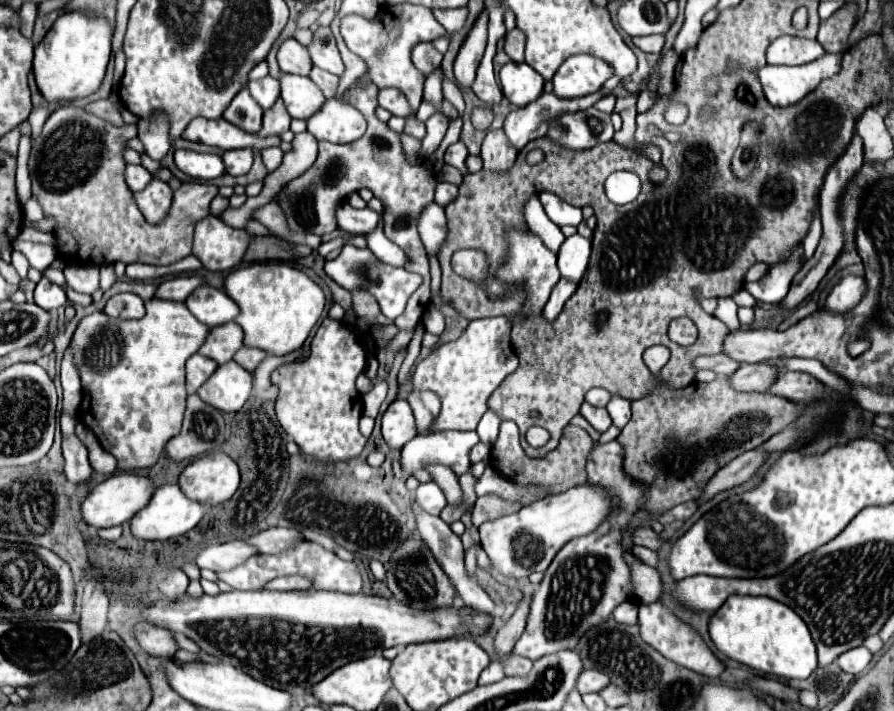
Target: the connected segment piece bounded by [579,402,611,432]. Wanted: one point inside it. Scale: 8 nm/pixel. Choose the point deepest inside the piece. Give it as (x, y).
(598, 418)

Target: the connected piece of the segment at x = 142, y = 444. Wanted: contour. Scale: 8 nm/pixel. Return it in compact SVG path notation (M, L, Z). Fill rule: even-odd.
M153 298L145 302L145 308L147 314L139 320L111 320L109 316L101 316L101 312L93 312L79 322L71 338L73 362L79 370L83 388L83 402L79 408L81 422L93 430L101 446L115 456L119 472L153 466L165 444L181 430L187 398L185 362L201 348L205 334L209 332L209 328L201 324L183 302ZM111 334L117 344L117 354L111 352Z

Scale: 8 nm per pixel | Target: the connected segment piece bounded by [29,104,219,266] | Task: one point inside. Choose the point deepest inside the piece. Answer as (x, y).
(77, 168)

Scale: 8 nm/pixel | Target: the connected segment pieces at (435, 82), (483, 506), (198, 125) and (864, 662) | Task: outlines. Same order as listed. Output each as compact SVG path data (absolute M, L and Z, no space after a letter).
M435 68L427 80L425 80L425 92L423 98L431 104L437 106L437 112L441 112L441 100L443 100L443 92L441 92L441 80L443 80L443 70Z
M493 496L477 498L475 508L473 508L473 512L471 512L473 524L475 524L475 526L481 526L481 524L487 522L487 520L513 514L513 512L517 512L519 508L521 508L521 506L501 506L501 502L493 502Z
M195 118L193 124L185 128L181 134L183 140L189 142L201 142L209 146L217 146L221 150L235 150L235 148L269 148L269 146L279 146L281 138L279 136L269 136L269 138L259 138L257 134L247 134L241 132L237 126L229 124L227 120L209 120L209 118Z
M859 646L859 648L853 648L853 650L843 652L843 654L837 658L837 662L839 662L839 666L841 666L845 672L857 676L857 674L865 672L865 668L869 666L869 662L871 662L871 652L869 652L865 646Z

